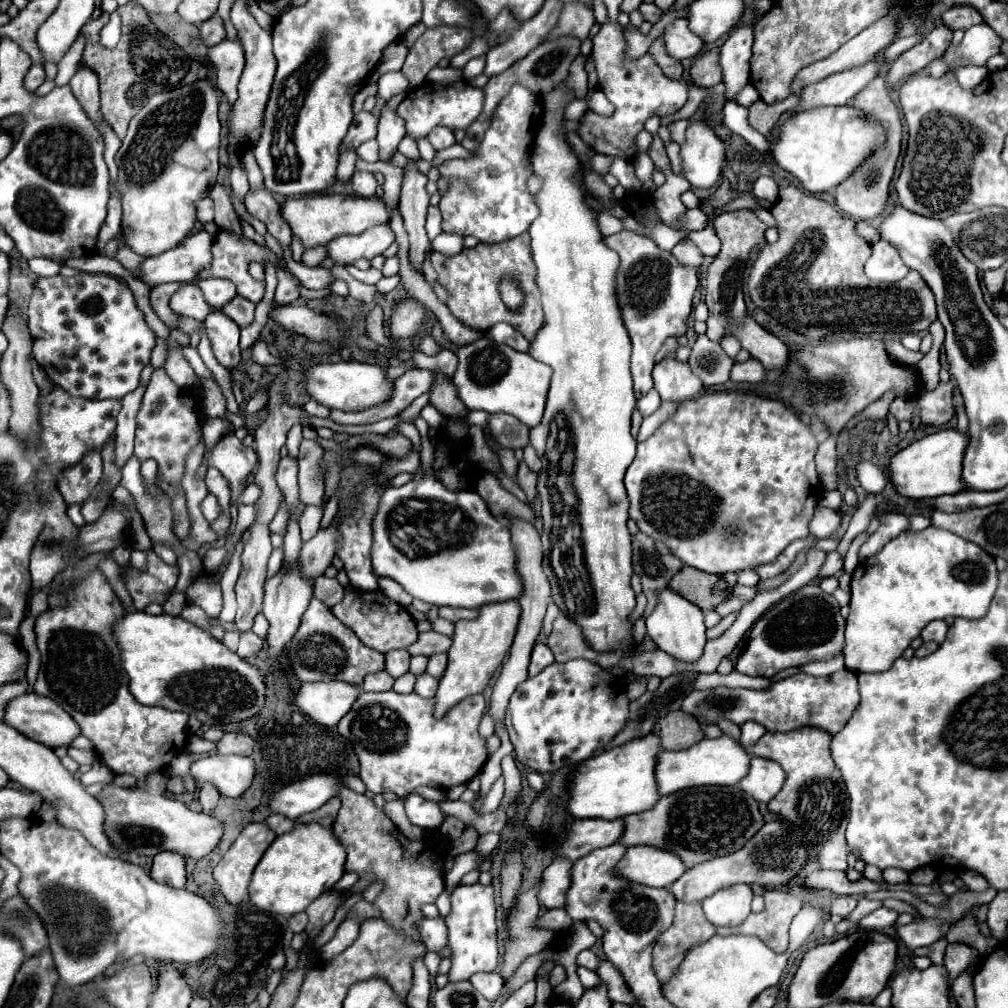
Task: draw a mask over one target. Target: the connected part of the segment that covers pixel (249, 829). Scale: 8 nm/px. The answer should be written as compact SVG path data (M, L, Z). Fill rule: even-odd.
M251 822L243 828L243 832L239 834L239 838L233 842L233 846L225 852L223 860L215 866L213 870L213 878L217 880L219 884L219 890L221 894L231 902L231 904L241 904L245 898L247 898L247 886L251 882L251 874L257 866L257 862L261 860L261 856L265 854L265 850L269 848L269 844L275 840L275 834L273 830L267 828L267 824L263 822Z

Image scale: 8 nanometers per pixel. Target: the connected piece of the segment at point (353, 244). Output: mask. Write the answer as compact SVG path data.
M383 224L369 228L367 232L353 234L353 236L339 236L327 244L329 258L333 258L339 264L353 264L357 258L373 260L375 256L383 254L391 242L395 240L393 230Z

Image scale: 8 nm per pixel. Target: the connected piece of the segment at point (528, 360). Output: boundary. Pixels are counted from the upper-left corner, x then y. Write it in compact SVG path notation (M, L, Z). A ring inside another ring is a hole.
M479 338L467 346L461 346L457 358L459 366L453 374L453 384L457 386L459 400L463 400L467 408L485 410L489 414L505 412L531 428L539 424L551 382L551 368L547 368L547 364L533 360L529 354L517 352L505 344L501 348L501 344L489 338Z

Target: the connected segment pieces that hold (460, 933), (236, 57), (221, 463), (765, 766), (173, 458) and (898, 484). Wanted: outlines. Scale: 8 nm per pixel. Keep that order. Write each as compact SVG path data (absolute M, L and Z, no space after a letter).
M459 884L451 894L451 906L449 916L445 916L445 924L449 928L447 948L451 950L449 982L469 980L475 972L493 972L499 958L493 886Z
M225 38L217 46L211 46L207 56L217 72L217 88L227 96L229 104L233 104L237 100L237 82L245 66L243 46Z
M229 434L217 442L217 446L209 452L209 466L215 466L231 486L231 504L237 506L239 496L247 486L247 478L257 468L257 454L253 448L241 444L235 434Z
M751 756L751 768L747 776L739 782L739 788L743 788L743 792L747 792L751 798L759 802L769 802L781 790L783 782L785 772L779 764Z
M155 369L143 394L143 404L137 412L137 432L135 432L135 458L145 462L153 458L159 466L157 474L163 482L177 486L185 476L185 462L203 434L201 434L203 412L193 410L189 404L183 404L183 392L163 370Z
M941 430L929 436L923 436L921 440L915 440L907 448L899 450L891 456L887 464L889 480L893 482L895 490L905 498L933 498L941 494L957 494L963 488L961 476L961 460L967 446L967 434L961 434L957 430Z

